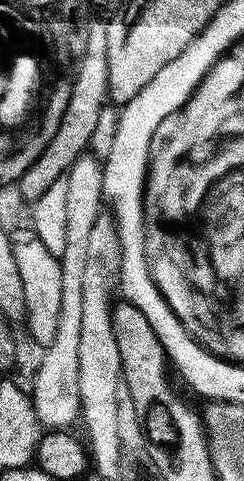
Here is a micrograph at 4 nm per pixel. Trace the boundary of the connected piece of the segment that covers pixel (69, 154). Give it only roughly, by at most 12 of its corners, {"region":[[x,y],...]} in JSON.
{"region":[[91,21],[70,103],[17,182],[32,204],[83,155],[110,93],[110,32]]}

